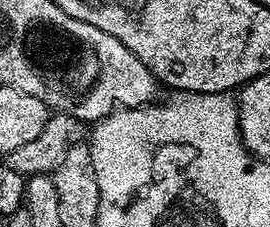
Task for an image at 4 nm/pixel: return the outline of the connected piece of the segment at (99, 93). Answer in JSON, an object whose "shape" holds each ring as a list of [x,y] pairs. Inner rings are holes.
{"shape":[[[85,21],[85,37],[97,45],[97,53],[101,53],[101,85],[85,97],[85,113],[81,113],[81,123],[96,123],[101,118],[113,112],[114,109],[139,109],[142,105],[150,104],[159,90],[156,77],[139,63],[139,59],[115,35],[107,35],[107,31],[99,31],[97,25]]]}

